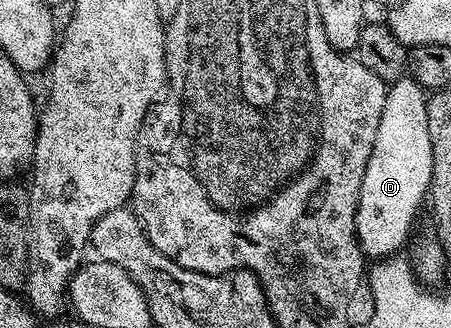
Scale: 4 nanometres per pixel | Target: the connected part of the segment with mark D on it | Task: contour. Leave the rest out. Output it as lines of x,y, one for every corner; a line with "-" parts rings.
405,75
392,83
387,91
378,134
359,193
356,237
367,258
389,258
397,254
403,244
407,244
414,219
423,201
425,204
431,188
432,175
433,147
429,133
427,94
415,79

